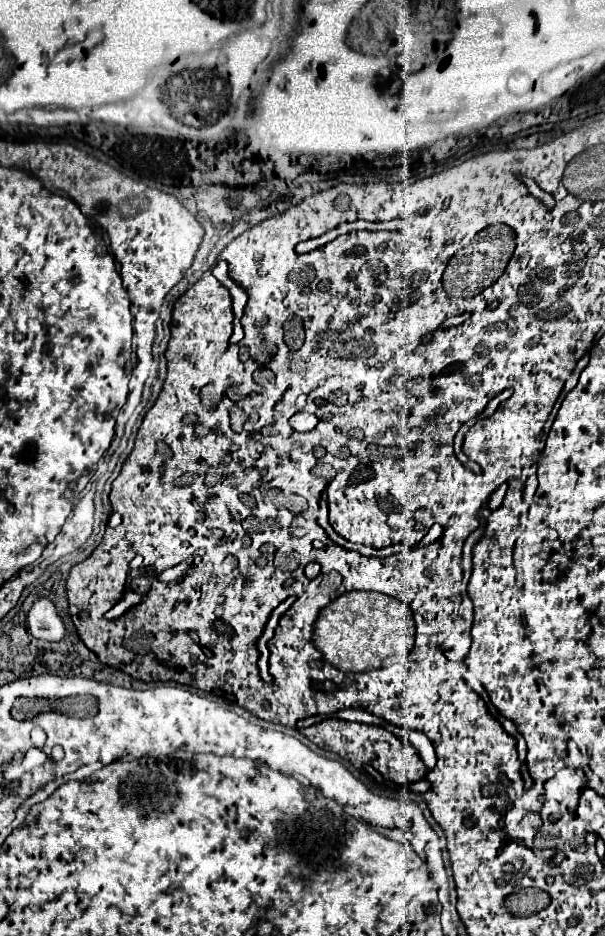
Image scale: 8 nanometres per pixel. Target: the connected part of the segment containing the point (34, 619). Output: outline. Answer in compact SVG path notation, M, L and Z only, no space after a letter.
M39 598L27 614L29 634L41 640L59 642L65 636L65 626L57 614L55 604L49 598Z

